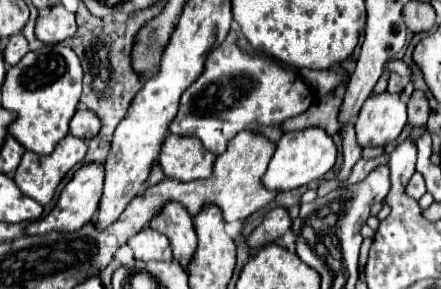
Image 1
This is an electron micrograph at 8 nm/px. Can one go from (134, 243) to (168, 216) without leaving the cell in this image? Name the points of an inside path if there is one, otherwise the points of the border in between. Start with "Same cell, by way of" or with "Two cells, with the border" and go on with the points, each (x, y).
Two cells, with the border (148, 226), (151, 227), (151, 229), (158, 231), (159, 233), (165, 234), (170, 239), (171, 247), (174, 251), (174, 260)

